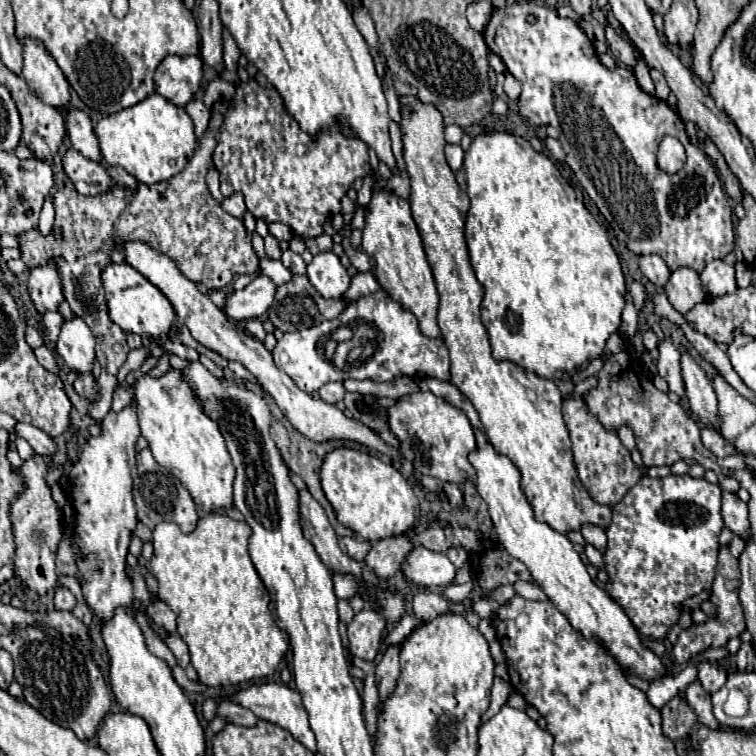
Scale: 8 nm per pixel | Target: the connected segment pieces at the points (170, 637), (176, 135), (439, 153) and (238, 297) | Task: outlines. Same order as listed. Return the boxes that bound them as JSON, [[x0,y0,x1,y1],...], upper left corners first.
[[166,632,190,668],[94,94,196,184],[398,96,612,534],[226,274,276,320]]

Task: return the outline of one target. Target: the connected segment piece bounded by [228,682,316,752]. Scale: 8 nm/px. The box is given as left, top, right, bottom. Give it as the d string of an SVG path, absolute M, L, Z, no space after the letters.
M258 682L258 684L250 684L248 688L230 694L228 700L232 700L232 702L236 702L236 704L248 708L248 710L252 710L260 720L266 720L266 722L272 722L272 724L278 724L278 726L286 728L298 742L302 742L306 748L310 748L312 752L316 752L314 732L310 730L310 724L306 720L306 710L302 708L302 698L288 684L282 684L282 682Z

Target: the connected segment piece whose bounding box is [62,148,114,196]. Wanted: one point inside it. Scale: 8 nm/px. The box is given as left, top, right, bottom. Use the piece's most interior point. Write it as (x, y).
(88, 178)

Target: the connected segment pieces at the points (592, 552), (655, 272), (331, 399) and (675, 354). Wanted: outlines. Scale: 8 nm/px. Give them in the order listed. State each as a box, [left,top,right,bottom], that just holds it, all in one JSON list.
[[585,544,604,569],[640,254,670,286],[320,382,344,404],[658,340,686,400]]

